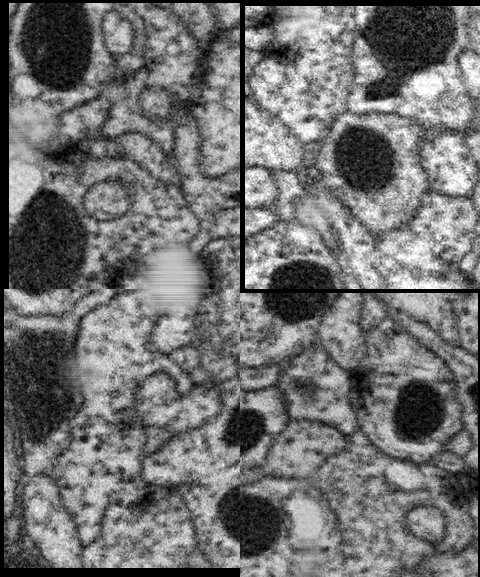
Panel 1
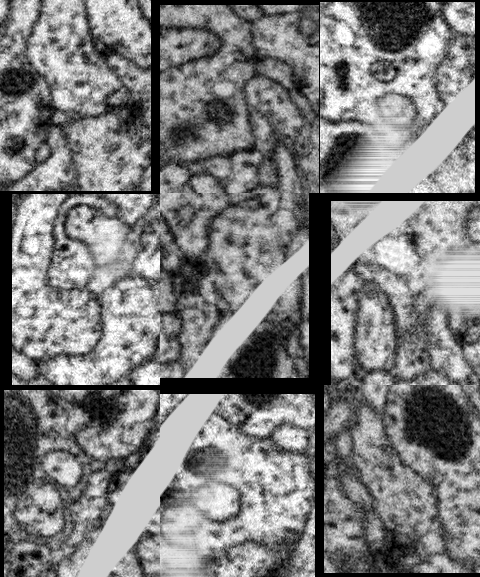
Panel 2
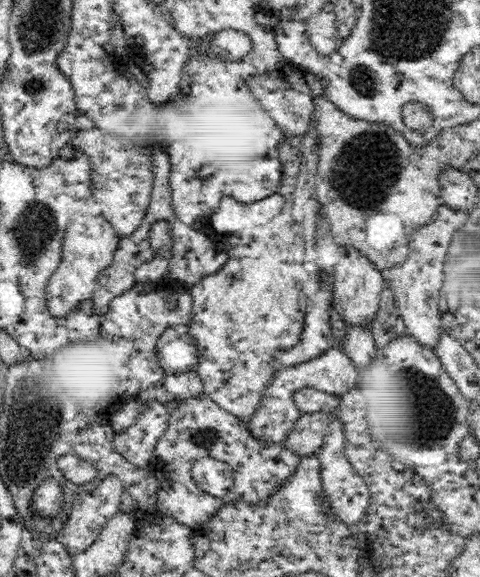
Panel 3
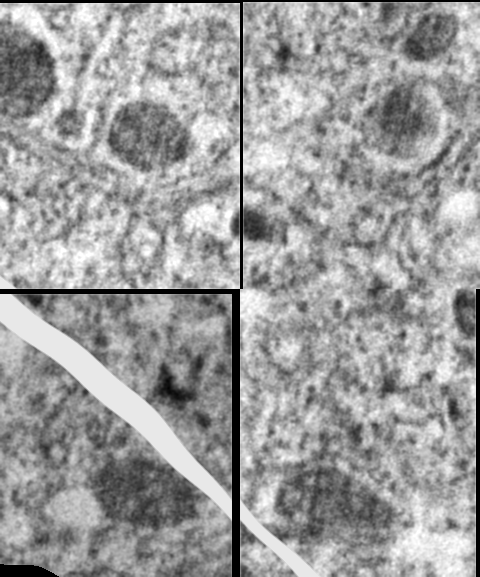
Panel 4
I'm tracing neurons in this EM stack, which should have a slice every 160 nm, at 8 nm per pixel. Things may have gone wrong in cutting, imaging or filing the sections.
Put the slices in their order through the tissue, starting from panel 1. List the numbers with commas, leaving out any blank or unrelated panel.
1, 4, 3, 2

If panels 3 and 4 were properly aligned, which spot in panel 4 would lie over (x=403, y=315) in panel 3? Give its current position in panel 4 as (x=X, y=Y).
(x=305, y=127)

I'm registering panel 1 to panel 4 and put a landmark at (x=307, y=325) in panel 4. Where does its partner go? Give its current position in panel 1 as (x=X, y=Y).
(x=209, y=348)

